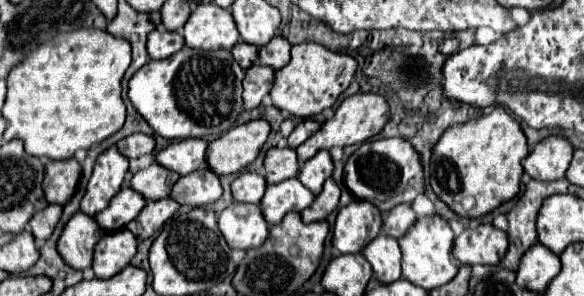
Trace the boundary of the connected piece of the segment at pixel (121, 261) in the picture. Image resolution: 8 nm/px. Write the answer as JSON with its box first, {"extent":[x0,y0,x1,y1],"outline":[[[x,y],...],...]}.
{"extent":[93,228,137,278],"outline":[[[125,228],[105,234],[93,252],[93,272],[95,278],[111,278],[129,266],[131,258],[137,252],[137,238]]]}

